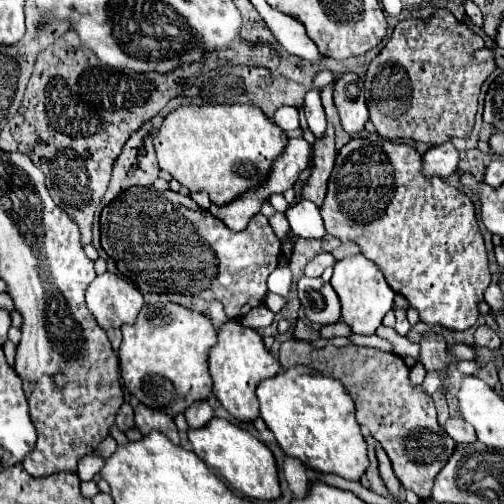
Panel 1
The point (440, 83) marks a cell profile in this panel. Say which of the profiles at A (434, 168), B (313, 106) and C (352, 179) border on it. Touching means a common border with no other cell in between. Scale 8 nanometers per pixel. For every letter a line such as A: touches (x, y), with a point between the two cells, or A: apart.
A: touches (441, 143)
B: apart
C: touches (389, 139)

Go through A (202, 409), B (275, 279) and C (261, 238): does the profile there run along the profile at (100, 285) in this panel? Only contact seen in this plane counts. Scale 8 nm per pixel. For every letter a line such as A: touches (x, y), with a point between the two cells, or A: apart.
A: apart
B: apart
C: touches (132, 282)

